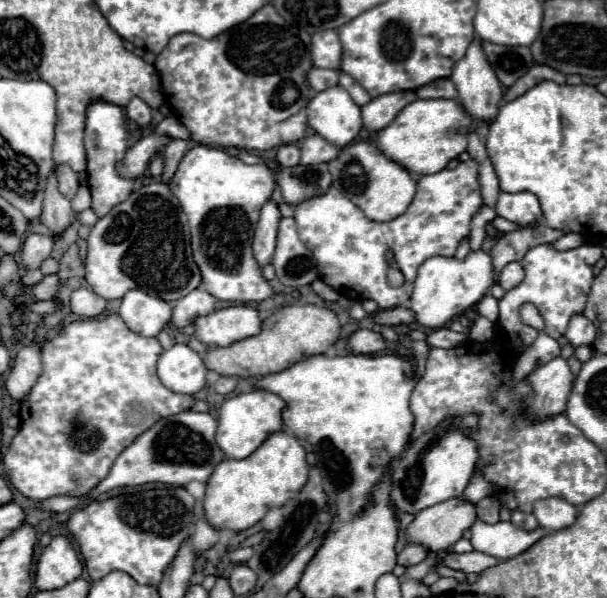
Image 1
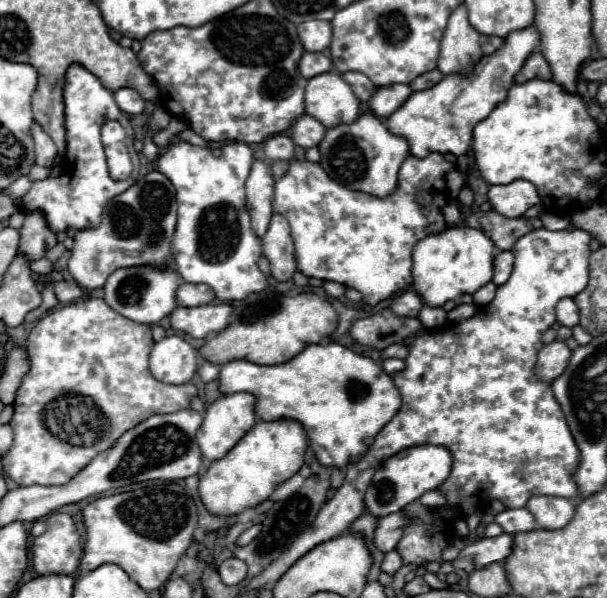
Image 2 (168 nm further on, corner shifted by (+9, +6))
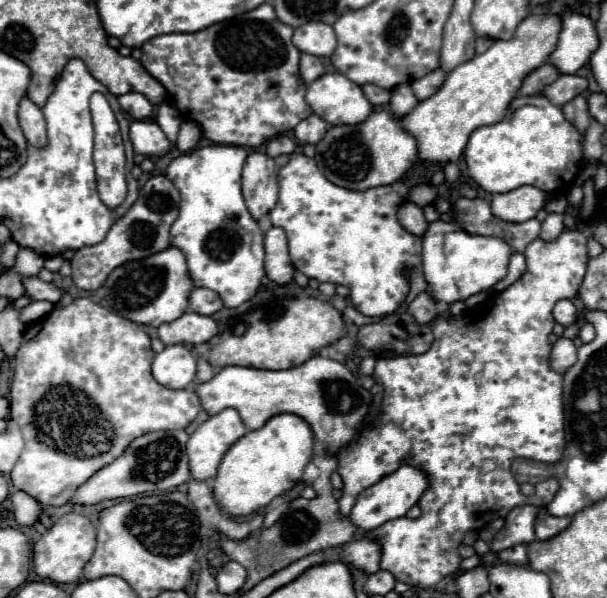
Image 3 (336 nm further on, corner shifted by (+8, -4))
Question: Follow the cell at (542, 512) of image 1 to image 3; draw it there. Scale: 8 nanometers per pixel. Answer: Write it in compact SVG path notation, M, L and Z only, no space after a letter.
M541 508L539 516L535 520L535 536L539 540L549 540L555 534L559 534L561 530L565 530L569 526L569 522L571 522L571 518L555 518Z

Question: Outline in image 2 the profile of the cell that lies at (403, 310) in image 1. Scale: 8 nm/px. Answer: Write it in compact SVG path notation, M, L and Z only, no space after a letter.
M406 290L402 292L400 296L396 296L390 304L390 310L396 314L396 316L418 316L422 308L422 300L420 296L414 292L414 290Z

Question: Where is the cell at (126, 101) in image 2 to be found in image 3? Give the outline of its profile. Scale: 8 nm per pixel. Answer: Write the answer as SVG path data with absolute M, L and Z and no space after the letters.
M129 92L129 94L119 96L119 104L135 120L145 120L153 112L153 104L143 94L139 94L139 92Z

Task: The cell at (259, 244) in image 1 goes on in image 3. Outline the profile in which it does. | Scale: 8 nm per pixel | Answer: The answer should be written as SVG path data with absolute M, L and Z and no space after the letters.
M251 152L241 174L243 198L255 220L261 220L277 202L277 164L265 152Z

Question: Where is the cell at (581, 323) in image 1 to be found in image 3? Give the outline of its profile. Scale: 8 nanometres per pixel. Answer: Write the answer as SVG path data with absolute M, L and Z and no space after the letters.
M559 300L553 308L553 318L561 324L561 326L569 326L577 320L577 308L571 300Z

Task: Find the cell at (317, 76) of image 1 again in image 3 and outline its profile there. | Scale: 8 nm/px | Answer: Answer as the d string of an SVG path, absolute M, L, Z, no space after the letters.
M301 54L299 72L301 72L301 78L305 80L305 84L311 84L315 78L319 78L319 74L325 72L325 68L323 68L323 64L321 64L321 60L317 56Z

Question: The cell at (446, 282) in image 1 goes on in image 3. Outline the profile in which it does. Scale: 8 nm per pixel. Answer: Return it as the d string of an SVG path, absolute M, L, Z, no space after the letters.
M445 220L429 222L427 232L423 234L423 274L429 284L429 292L437 302L445 304L485 292L505 278L511 254L511 246L501 238L469 234L457 224Z

